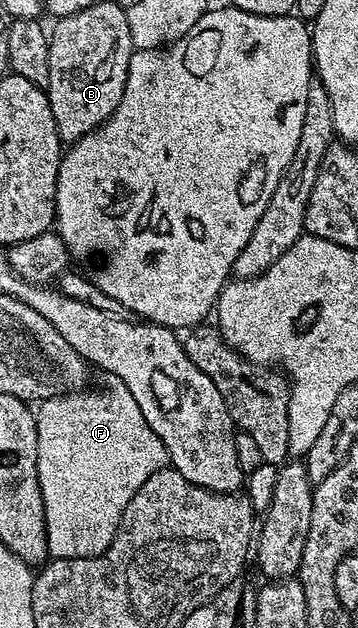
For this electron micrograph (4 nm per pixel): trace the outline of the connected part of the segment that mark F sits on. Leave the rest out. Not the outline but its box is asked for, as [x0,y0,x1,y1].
[35,385,169,558]

